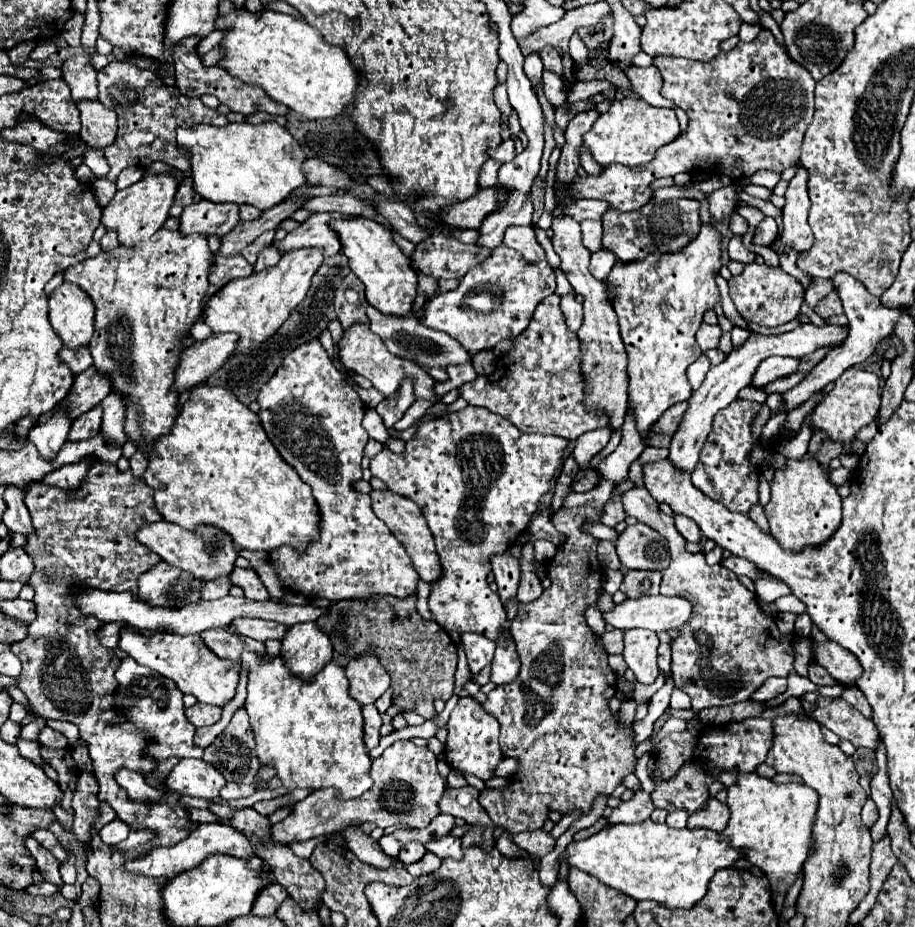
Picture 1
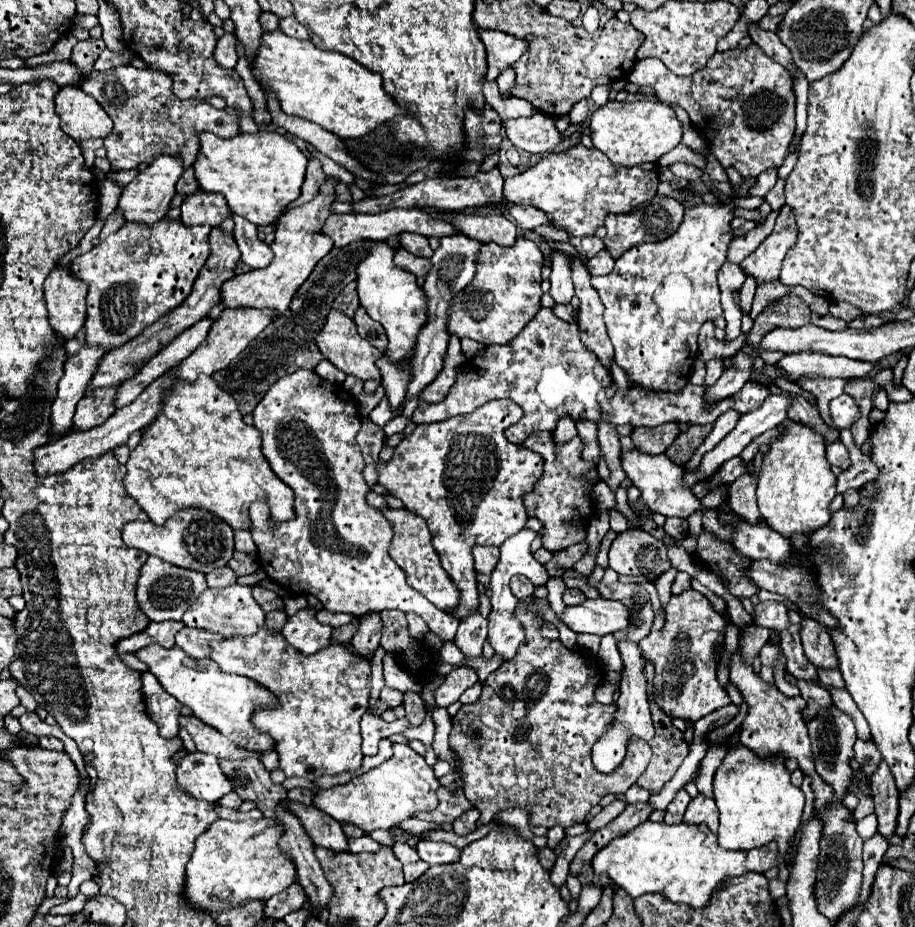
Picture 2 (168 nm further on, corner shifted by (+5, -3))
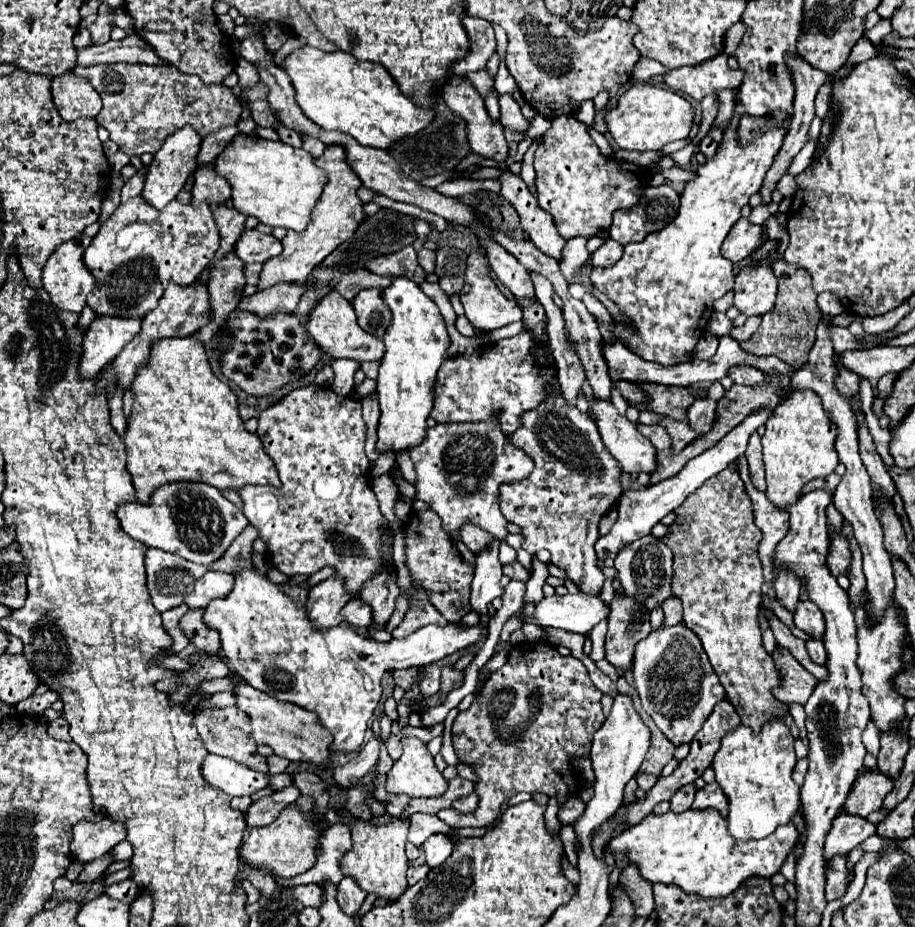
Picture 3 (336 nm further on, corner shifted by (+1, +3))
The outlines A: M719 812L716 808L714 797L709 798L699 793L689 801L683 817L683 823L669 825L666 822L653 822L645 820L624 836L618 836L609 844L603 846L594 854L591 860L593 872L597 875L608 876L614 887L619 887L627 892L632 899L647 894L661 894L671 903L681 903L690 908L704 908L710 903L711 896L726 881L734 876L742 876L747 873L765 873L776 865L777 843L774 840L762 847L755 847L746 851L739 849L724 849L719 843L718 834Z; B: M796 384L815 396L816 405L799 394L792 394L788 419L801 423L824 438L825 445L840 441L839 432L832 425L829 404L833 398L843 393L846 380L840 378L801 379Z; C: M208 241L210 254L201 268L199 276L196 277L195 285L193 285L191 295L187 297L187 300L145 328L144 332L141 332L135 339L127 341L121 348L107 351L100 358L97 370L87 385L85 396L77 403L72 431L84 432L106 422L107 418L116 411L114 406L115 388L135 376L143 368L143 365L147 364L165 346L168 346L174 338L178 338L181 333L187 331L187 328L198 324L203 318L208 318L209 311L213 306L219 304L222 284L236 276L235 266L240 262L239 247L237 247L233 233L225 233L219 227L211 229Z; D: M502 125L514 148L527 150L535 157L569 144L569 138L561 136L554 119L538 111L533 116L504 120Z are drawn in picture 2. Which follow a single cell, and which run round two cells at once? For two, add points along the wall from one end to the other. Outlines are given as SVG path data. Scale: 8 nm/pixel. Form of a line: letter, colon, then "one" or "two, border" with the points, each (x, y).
A: two, border (683, 823), (702, 823), (715, 834)
B: two, border (816, 404), (819, 415), (833, 428)
C: two, border (114, 388), (112, 386), (100, 387), (86, 393)
D: one

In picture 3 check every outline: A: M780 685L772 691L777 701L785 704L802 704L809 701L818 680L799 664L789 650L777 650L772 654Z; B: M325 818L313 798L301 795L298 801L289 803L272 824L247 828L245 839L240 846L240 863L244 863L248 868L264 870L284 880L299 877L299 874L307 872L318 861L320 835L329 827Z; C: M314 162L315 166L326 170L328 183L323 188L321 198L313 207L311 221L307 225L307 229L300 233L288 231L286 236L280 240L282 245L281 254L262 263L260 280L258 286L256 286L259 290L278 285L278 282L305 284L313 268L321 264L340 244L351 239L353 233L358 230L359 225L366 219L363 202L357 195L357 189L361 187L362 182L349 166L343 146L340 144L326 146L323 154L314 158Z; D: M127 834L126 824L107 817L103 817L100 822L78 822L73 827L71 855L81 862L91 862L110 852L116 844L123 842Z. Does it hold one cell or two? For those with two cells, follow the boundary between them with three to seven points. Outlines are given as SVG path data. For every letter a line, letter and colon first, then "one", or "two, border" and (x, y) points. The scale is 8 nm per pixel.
A: one
B: one
C: one
D: one

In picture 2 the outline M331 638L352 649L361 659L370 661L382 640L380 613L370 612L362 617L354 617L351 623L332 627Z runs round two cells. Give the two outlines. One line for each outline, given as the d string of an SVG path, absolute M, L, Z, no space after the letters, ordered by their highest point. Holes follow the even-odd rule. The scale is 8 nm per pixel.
M370 612L360 617L360 625L351 639L349 648L361 659L370 661L382 640L380 613Z
M354 617L351 623L332 627L331 638L337 642L336 644L341 644L345 647L349 647L351 639L355 632L357 632L360 625L360 617Z

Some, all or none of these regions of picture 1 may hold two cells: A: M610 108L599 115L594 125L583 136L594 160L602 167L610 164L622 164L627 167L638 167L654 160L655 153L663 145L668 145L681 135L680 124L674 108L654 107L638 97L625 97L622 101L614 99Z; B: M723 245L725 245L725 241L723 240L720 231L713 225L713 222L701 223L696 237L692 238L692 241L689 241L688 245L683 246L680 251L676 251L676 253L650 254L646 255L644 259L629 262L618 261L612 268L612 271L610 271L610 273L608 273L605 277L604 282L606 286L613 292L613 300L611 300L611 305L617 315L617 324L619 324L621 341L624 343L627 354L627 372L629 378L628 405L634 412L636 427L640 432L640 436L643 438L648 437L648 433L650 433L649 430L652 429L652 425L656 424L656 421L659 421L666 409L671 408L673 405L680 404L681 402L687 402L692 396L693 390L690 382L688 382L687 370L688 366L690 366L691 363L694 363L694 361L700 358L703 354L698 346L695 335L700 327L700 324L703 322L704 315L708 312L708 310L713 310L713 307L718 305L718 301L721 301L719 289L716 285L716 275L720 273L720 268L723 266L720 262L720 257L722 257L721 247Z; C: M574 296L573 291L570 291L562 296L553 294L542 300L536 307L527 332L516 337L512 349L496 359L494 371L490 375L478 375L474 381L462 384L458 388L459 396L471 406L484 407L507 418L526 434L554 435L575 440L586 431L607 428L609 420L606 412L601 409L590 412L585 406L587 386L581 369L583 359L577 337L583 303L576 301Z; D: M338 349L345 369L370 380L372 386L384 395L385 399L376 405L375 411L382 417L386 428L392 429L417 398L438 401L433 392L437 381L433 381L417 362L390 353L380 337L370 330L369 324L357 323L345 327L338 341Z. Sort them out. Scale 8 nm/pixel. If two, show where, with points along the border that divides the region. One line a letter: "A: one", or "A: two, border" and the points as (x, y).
A: one
B: one
C: two, border (560, 296), (559, 309), (563, 314), (564, 321), (576, 332)
D: two, border (385, 397), (392, 394), (405, 377), (409, 377), (412, 380), (413, 394), (417, 397)

